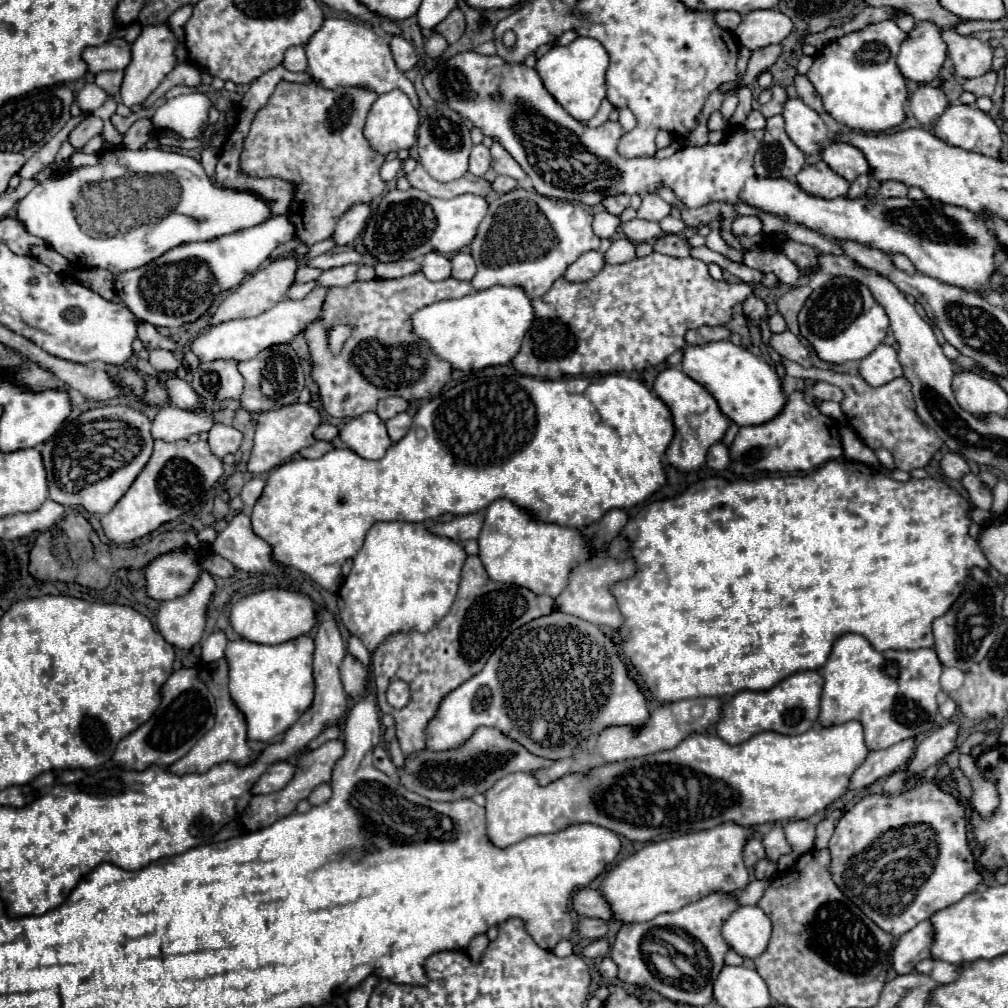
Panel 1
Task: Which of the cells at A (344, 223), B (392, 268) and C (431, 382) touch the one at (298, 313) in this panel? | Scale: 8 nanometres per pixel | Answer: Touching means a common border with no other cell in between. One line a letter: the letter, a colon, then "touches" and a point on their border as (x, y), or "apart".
A: apart
B: apart
C: touches (319, 312)

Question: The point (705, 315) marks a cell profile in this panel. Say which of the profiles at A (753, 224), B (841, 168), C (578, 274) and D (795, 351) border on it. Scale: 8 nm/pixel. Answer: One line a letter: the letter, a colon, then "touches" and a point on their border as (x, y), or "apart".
A: apart
B: apart
C: touches (585, 280)
D: apart

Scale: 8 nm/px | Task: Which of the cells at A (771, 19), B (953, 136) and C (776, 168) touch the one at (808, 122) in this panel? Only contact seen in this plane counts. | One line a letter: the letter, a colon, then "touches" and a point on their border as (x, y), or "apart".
A: apart
B: apart
C: touches (789, 137)

